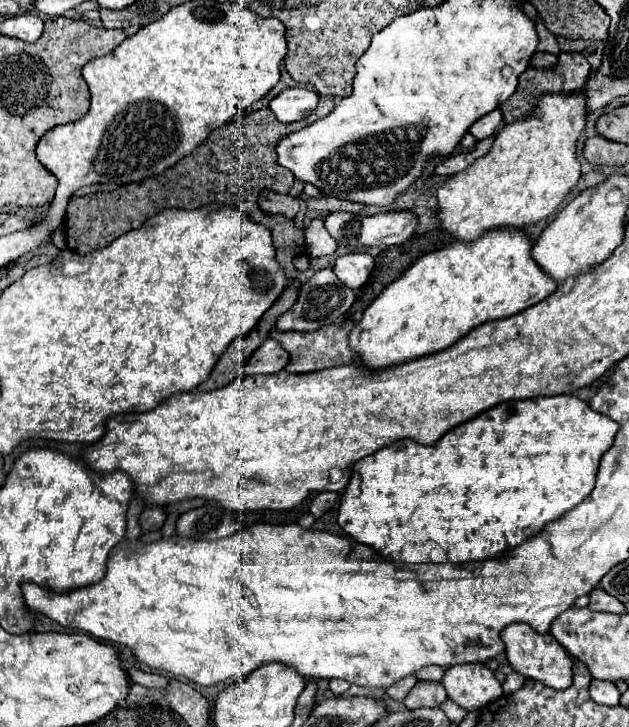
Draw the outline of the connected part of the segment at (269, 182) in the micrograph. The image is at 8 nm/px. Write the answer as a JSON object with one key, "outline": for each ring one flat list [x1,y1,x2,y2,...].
{"outline":[[261,108,229,126,221,126,215,132,211,132,209,138,187,156,187,172,185,172,185,160,181,160,159,176,151,176,141,182,119,186,115,192,97,192,97,194,71,198,67,206,67,216,65,216,65,234,67,234,69,250,77,254,89,254,97,248,103,248,111,240,119,238,121,234,139,228,145,220,163,212,165,208,191,210,205,204,223,204,223,206,239,208,253,222,259,222,265,228,269,228,275,248,305,250,305,252,295,252,295,256,307,254,305,232,297,230,293,220,285,216,267,214,257,206,257,196,263,188,273,192,291,190,291,180,295,178,291,170,277,164,275,146,279,144,281,138,285,138,287,134,303,126,305,126,305,120,283,124,275,118,275,114,271,114,269,108]]}

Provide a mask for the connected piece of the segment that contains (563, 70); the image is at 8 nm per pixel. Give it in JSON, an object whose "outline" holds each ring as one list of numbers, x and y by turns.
{"outline":[[563,52,559,54,559,60,553,68,549,70,539,70,539,68,527,68,521,76,519,76,519,86,515,90,515,94,511,98,507,98,507,102,503,102,503,106,499,106,503,110,503,120,505,122,515,122,519,118,523,118,525,114,533,112,533,108,537,106,537,100,541,94,549,94,549,92,563,92,563,94,571,94,577,92,585,86,587,76,591,72,589,62,577,54,577,52]]}

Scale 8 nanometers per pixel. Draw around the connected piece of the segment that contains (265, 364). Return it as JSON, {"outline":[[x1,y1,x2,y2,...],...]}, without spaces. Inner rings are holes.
{"outline":[[267,338,267,342,263,342,263,346,259,346,259,350,255,350,255,354,247,360,245,374,273,374,283,370,287,362,289,354,279,346,279,342]]}

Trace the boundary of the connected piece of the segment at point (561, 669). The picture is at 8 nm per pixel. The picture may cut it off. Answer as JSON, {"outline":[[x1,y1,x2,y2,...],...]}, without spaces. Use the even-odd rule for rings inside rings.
{"outline":[[511,624,503,630,503,642,507,646,507,650,505,650,507,660,515,672,523,674,525,678,539,680,555,690,563,690,563,688,571,686,573,658,567,654,567,650,563,646,559,646,559,642,555,642,555,638,551,638,549,632,539,634,539,632,531,630,531,626,527,626,527,624]]}

